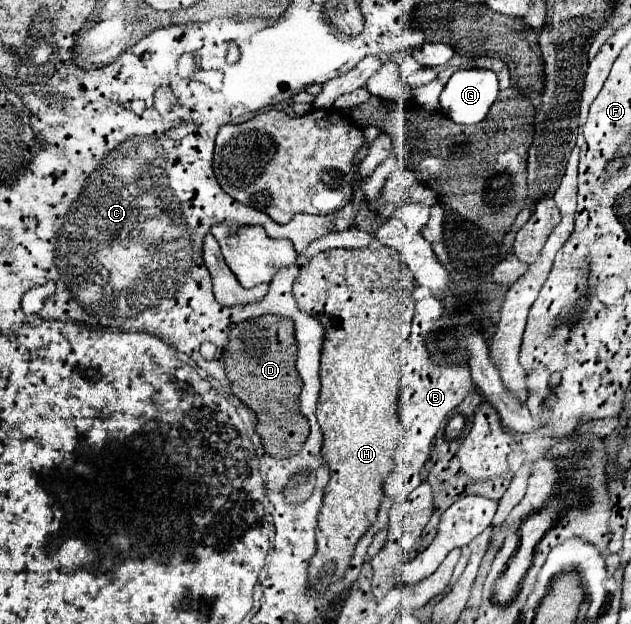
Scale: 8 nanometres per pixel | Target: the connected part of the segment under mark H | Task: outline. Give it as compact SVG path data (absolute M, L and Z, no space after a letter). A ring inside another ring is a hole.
M389 248L321 252L311 258L293 284L299 310L313 314L325 328L317 420L323 432L321 460L331 478L323 490L317 550L307 570L307 590L317 596L345 576L355 544L377 520L379 504L385 498L383 482L393 472L395 446L403 434L397 400L401 358L409 354L413 286L409 268Z

